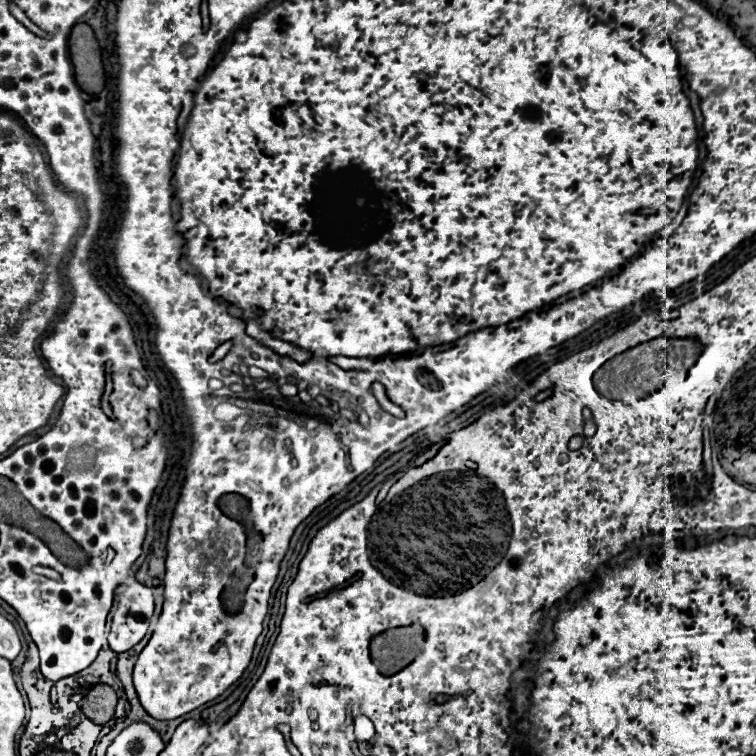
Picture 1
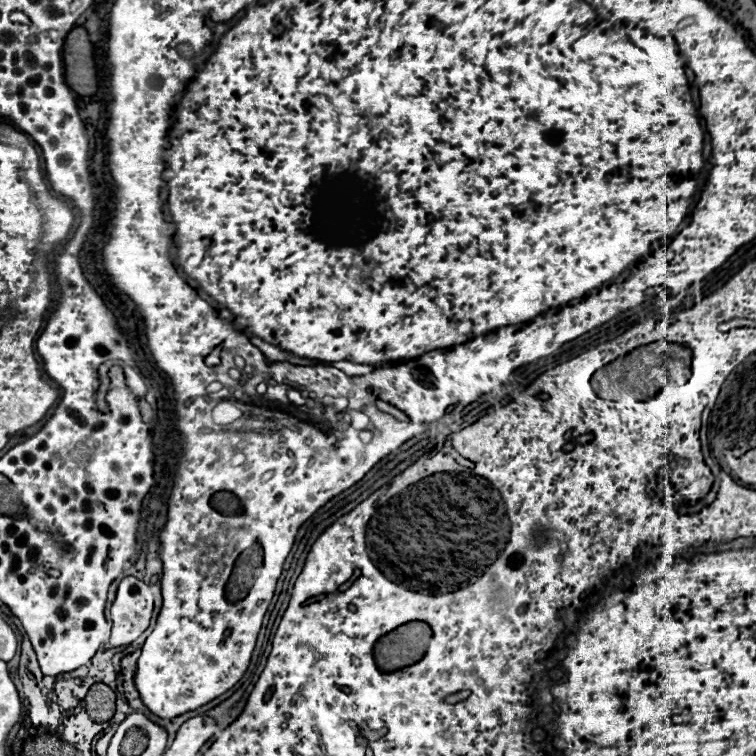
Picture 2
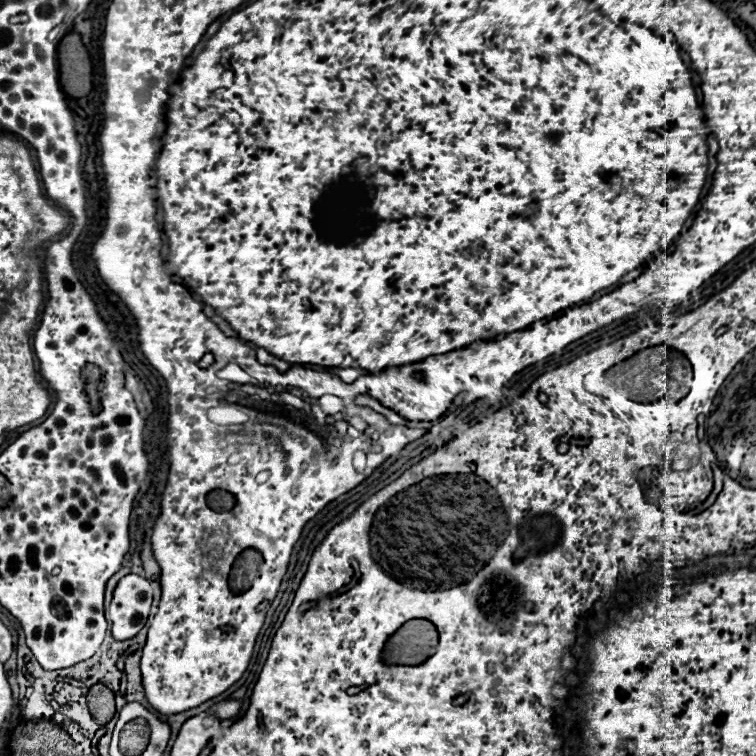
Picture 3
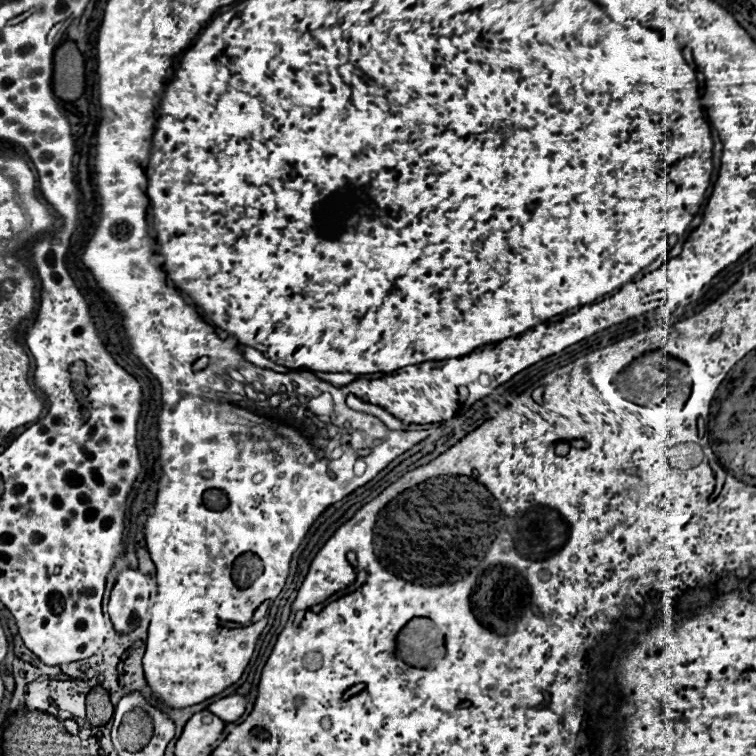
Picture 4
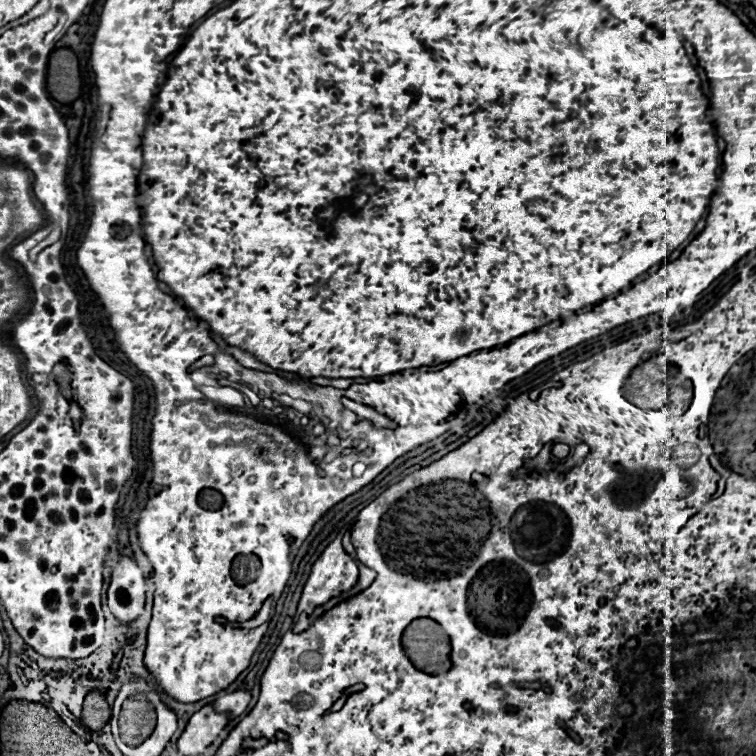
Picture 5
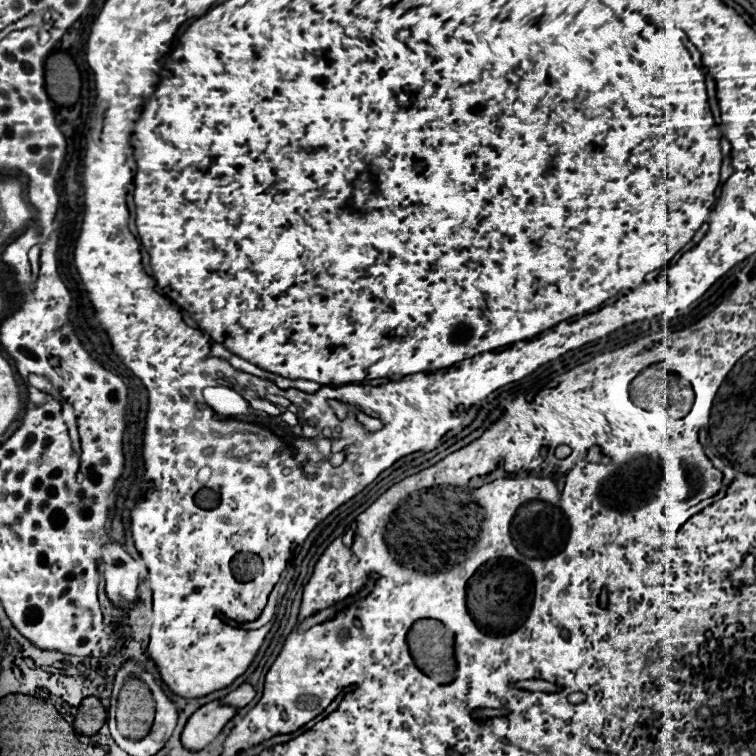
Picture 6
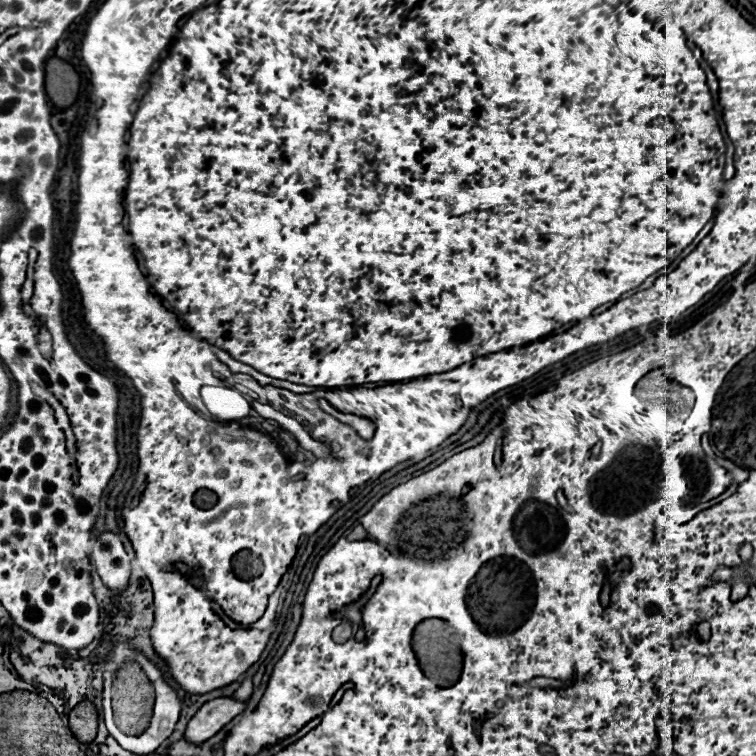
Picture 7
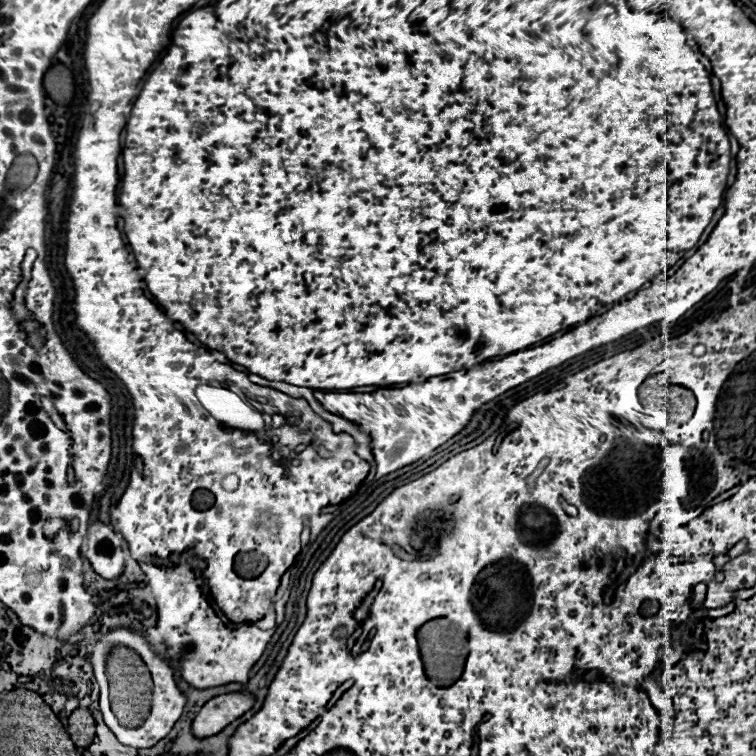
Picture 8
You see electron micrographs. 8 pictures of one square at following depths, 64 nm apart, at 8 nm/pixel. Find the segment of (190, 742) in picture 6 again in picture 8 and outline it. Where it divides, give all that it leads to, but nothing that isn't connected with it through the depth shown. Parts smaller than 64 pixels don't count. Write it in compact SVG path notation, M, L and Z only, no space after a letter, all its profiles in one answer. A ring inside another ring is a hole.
M230 692L212 698L200 710L200 714L192 722L192 734L196 738L214 736L224 730L230 722L244 716L254 706L252 692Z

